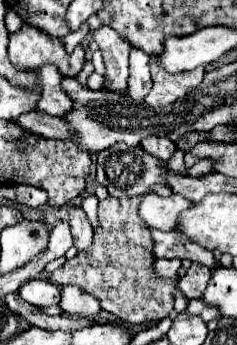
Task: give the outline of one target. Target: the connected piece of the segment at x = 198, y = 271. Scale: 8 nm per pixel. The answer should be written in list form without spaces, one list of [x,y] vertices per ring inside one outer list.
[[[192,264],[186,272],[184,278],[178,280],[178,290],[188,298],[202,298],[202,290],[206,290],[208,282],[210,282],[210,270],[206,266],[200,264]]]

